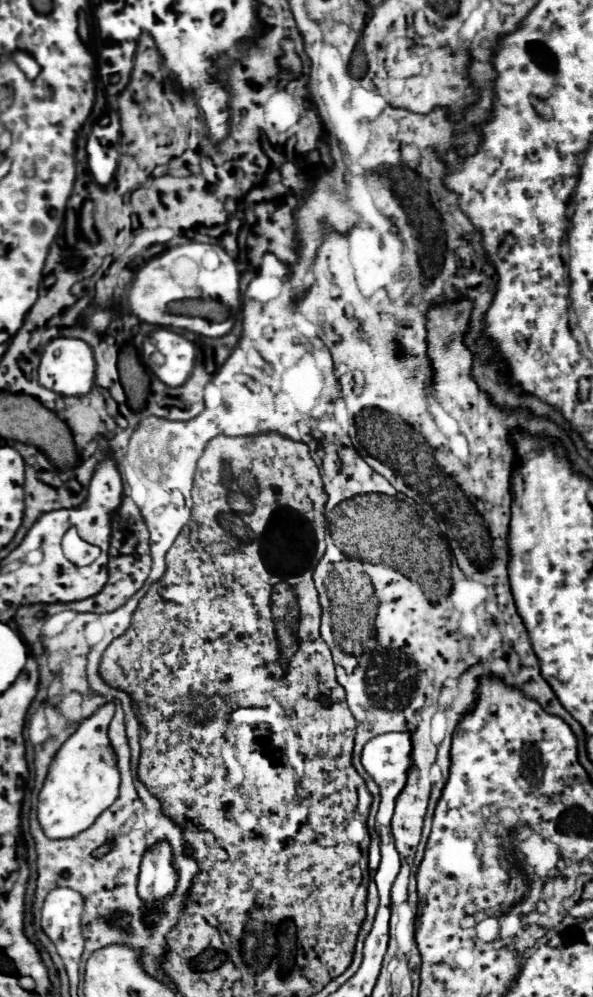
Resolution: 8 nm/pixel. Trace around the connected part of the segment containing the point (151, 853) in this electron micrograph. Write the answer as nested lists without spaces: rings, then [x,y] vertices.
[[[164,841],[146,849],[140,861],[138,895],[146,905],[170,897],[176,889],[178,873],[172,865],[172,847]]]

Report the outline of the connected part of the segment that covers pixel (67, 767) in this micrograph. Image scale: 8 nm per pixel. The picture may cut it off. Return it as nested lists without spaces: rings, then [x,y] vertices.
[[[114,703],[98,707],[86,721],[82,721],[52,761],[38,803],[38,821],[50,839],[74,837],[88,829],[94,819],[118,797],[120,771],[116,765],[116,753],[106,735],[114,709]]]

